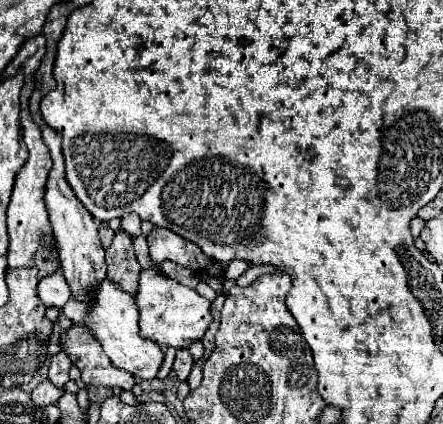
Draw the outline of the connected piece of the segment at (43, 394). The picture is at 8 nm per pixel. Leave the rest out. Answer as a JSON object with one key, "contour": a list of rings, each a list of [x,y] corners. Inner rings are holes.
{"contour":[[[42,381],[34,391],[32,391],[32,401],[38,405],[38,407],[46,407],[46,405],[54,405],[58,399],[60,399],[60,395],[62,395],[64,391],[62,389],[58,389],[58,387],[54,387],[50,381]]]}

